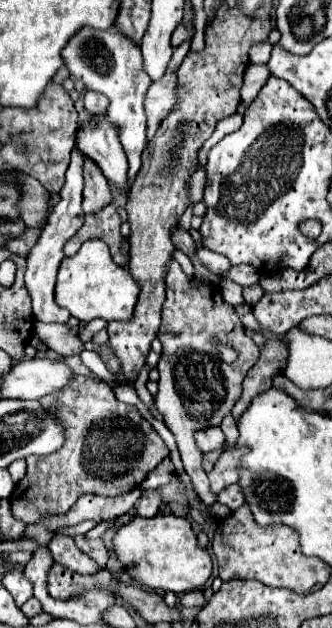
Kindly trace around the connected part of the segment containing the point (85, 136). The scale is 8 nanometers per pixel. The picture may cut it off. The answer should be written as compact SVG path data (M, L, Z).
M89 119L77 135L77 149L91 157L107 177L107 181L115 183L123 195L129 195L129 177L127 177L127 157L119 139L115 137L115 129L107 125L107 119L95 121Z

